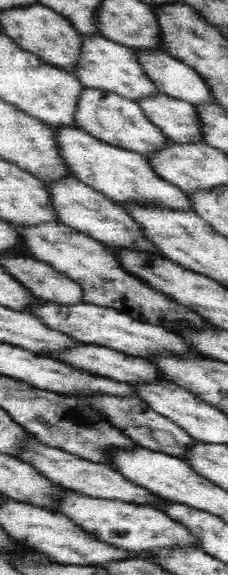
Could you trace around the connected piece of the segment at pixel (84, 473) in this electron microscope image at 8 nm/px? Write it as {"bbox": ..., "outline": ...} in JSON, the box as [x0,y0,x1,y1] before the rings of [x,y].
{"bbox":[21,436,171,511],"outline":[[[34,436],[30,437],[29,447],[21,455],[21,460],[40,470],[53,483],[60,485],[65,490],[73,490],[75,493],[93,499],[120,501],[123,503],[137,504],[157,510],[165,511],[165,507],[171,502],[156,493],[151,493],[147,488],[135,485],[132,481],[125,479],[124,475],[111,466],[97,465],[91,461],[84,461],[72,454],[65,453],[61,449],[50,449],[39,444]]]}

